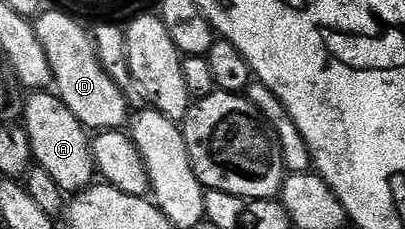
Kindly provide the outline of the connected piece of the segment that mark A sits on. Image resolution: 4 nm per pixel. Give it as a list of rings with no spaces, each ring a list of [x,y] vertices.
[[[36,90],[24,104],[24,121],[22,127],[30,138],[32,147],[32,159],[39,167],[46,170],[46,174],[56,183],[57,188],[64,194],[79,194],[93,187],[94,181],[98,176],[96,159],[92,153],[92,140],[90,139],[89,129],[70,114],[68,107],[60,101],[60,97],[48,90]]]

